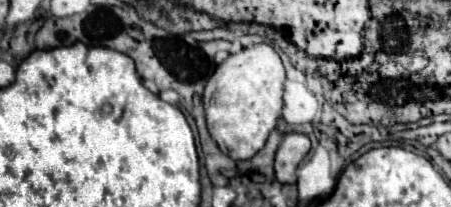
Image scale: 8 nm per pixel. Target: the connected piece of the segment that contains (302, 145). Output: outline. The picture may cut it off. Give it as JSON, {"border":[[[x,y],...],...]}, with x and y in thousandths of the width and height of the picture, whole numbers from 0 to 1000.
{"border":[[[636,647],[623,686],[610,763],[610,850],[627,889],[654,889],[654,821],[667,773],[681,754],[690,715],[690,676],[676,647]]]}

